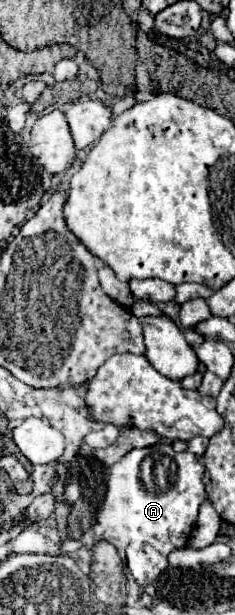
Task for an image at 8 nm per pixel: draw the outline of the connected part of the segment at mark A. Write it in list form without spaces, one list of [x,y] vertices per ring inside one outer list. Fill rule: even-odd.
[[[159,442],[151,448],[131,450],[127,452],[117,464],[111,466],[109,480],[107,480],[107,494],[97,512],[97,524],[93,526],[95,534],[101,536],[105,542],[113,544],[121,558],[127,556],[127,568],[131,570],[135,582],[143,588],[157,580],[161,570],[167,568],[167,554],[175,548],[183,548],[189,542],[189,534],[195,528],[197,512],[201,502],[205,500],[205,486],[203,486],[203,472],[205,466],[199,458],[191,452],[173,452],[171,444]]]

